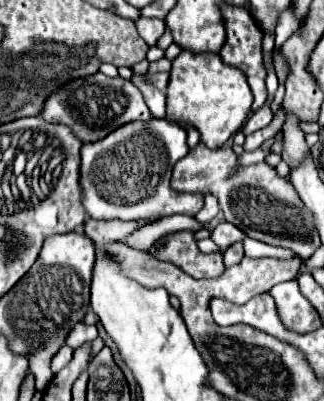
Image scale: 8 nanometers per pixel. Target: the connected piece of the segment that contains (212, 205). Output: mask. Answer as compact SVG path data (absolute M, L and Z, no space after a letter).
M207 194L207 196L205 196L205 206L203 206L203 210L201 210L195 218L197 218L199 222L207 224L211 218L217 216L217 212L219 212L219 202L217 202L217 198L215 198L213 194Z

